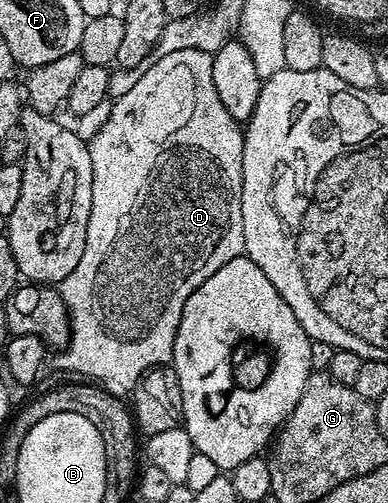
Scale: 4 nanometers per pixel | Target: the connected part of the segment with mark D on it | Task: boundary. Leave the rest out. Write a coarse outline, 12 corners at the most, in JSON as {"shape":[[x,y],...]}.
{"shape":[[212,54],[152,60],[88,140],[55,367],[133,392],[245,254]]}

